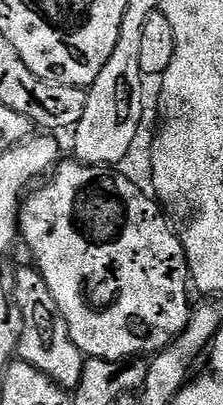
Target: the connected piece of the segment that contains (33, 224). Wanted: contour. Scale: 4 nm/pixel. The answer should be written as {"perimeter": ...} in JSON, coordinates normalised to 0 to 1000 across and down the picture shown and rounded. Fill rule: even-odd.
{"perimeter":[[[345,395],[309,398],[265,398],[233,435],[211,437],[184,457],[152,464],[175,464],[175,469],[139,467],[112,481],[108,496],[72,528],[72,556],[94,595],[143,617],[152,657],[197,681],[197,701],[215,701],[215,721],[233,721],[233,741],[251,741],[251,760],[269,760],[269,780],[287,780],[287,790],[305,800],[305,820],[323,830],[341,859],[359,859],[372,879],[386,884],[457,884],[471,894],[561,894],[614,886],[623,879],[655,879],[637,874],[686,879],[735,857],[767,852],[780,837],[807,830],[807,820],[825,820],[825,810],[852,788],[861,699],[852,664],[834,649],[834,615],[816,607],[816,590],[789,575],[789,568],[780,578],[758,543],[726,531],[735,526],[731,511],[659,472],[655,481],[592,442],[529,430],[547,425],[516,425],[507,417],[466,410],[381,410]]]}

